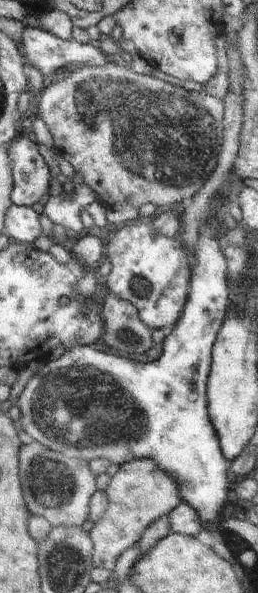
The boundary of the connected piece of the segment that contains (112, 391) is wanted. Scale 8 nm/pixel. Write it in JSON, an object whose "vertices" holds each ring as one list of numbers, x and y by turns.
{"vertices":[[236,172,229,173,229,176,223,183,223,194,215,209,215,216,212,216,209,220,200,224,197,242,193,247,192,258,195,262,191,267,192,280,190,281,188,303,185,304,184,311,181,313,180,319,174,325,172,332,165,338,163,352,159,359,152,362,140,363,134,359,130,359,130,357,112,355,104,351,94,350,90,346,76,345,72,348,68,348,60,357,53,360,49,359,47,365,40,367,38,372,28,380,18,398,18,405,21,409,21,417,19,418,21,428,34,439,34,442,41,443,49,450,60,453,61,458,66,457,68,459,74,458,75,460,85,459,86,461,90,461,91,459,104,457,104,459,108,459,111,464,116,463,116,465,119,466,133,459,150,459,156,462,162,470,172,475,174,481,177,482,182,502,190,504,197,511,198,517,201,519,201,525,204,526,202,532,204,529,208,530,209,526,213,526,222,520,220,513,222,513,224,503,226,503,228,487,231,487,231,481,228,481,228,467,226,467,227,459,224,459,220,439,216,437,216,427,213,425,211,417,209,416,209,409,206,409,206,379,209,379,208,371,211,371,210,361,213,361,214,339,217,339,221,325,224,323,224,317,226,317,226,311,228,311,228,295,230,295,230,289,228,289,229,267,221,246,221,241,219,240,219,226,223,221,224,213,229,211,229,199,235,195,235,186,239,180,242,181,241,177]]}

